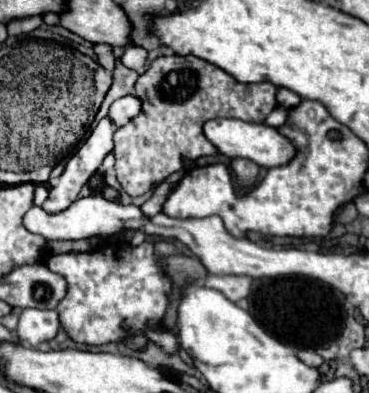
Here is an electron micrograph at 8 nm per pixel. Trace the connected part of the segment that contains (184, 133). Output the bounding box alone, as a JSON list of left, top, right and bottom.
[113,56,277,196]

